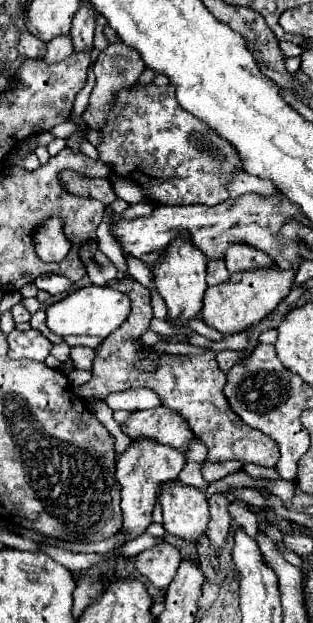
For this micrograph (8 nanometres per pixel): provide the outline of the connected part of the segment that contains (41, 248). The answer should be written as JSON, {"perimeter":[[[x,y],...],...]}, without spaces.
{"perimeter":[[[57,218],[47,220],[45,224],[41,224],[41,230],[37,230],[35,234],[37,234],[37,240],[35,240],[37,256],[43,262],[63,260],[65,254],[69,252],[71,244],[61,230],[61,220],[57,220]]]}

